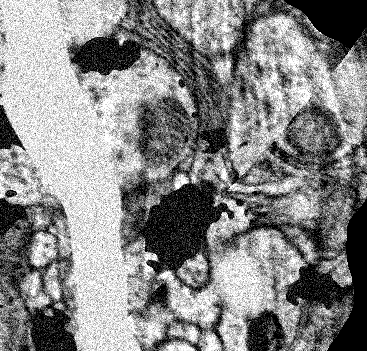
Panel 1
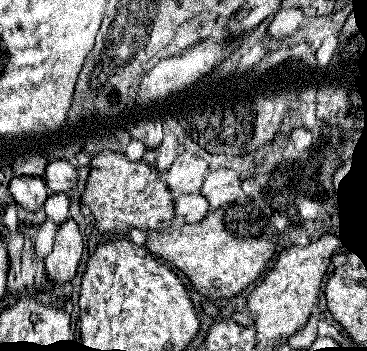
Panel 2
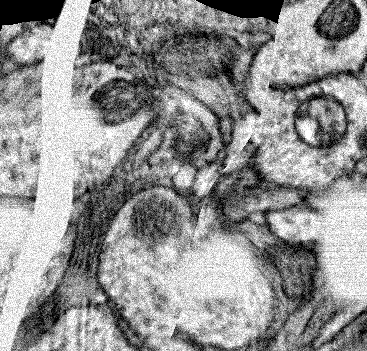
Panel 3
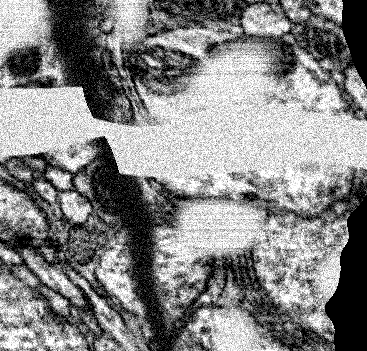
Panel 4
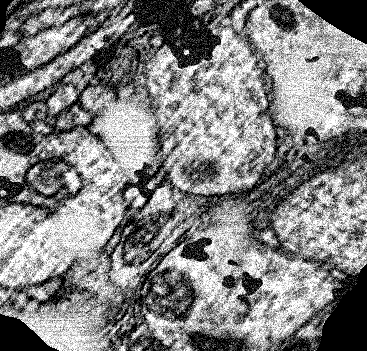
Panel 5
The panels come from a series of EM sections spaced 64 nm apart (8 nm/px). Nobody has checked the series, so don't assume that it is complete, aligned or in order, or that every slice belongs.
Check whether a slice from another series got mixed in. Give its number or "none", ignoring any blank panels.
2

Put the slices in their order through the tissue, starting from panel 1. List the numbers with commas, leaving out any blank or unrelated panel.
1, 3, 5, 4

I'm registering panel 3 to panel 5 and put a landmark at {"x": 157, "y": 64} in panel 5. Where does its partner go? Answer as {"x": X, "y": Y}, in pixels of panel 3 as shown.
{"x": 261, "y": 286}

